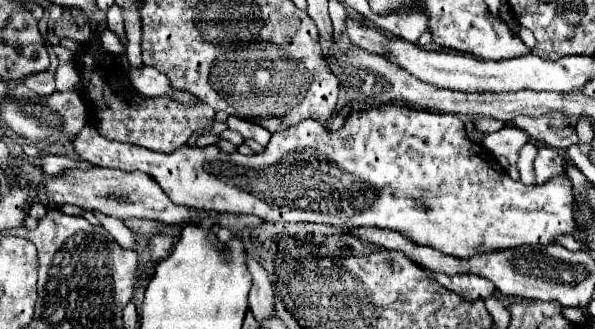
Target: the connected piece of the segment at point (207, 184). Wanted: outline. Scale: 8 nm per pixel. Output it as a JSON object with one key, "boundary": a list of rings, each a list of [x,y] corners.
{"boundary":[[[403,105],[355,111],[347,117],[341,129],[329,133],[317,121],[301,121],[287,131],[273,133],[263,153],[249,157],[239,151],[225,153],[217,145],[197,147],[189,143],[173,153],[151,151],[139,145],[109,141],[89,123],[73,141],[73,147],[79,157],[91,165],[147,173],[175,205],[217,213],[257,215],[271,223],[307,221],[339,227],[379,227],[403,233],[417,245],[427,245],[459,259],[521,245],[547,245],[559,235],[575,233],[574,195],[569,177],[553,177],[553,181],[547,181],[545,185],[531,187],[513,181],[495,155],[467,137],[463,121],[457,115],[419,111]]]}

